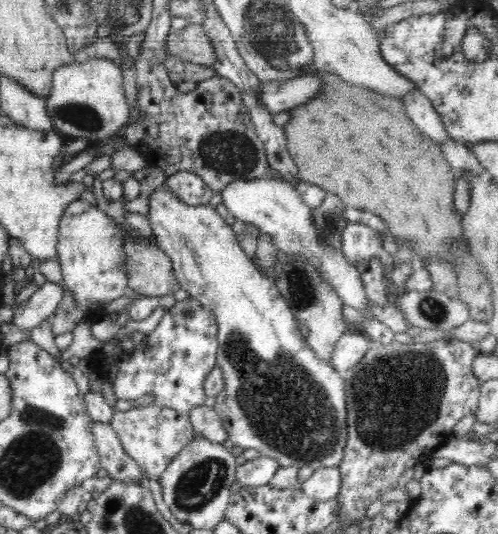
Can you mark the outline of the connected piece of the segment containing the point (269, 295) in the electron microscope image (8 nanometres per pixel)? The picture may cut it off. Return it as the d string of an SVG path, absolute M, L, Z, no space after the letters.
M163 183L161 187L151 192L149 196L149 213L146 217L152 227L152 232L156 236L157 245L170 257L173 273L180 284L182 294L198 300L204 308L210 309L216 318L219 327L219 352L217 353L216 361L217 367L222 370L224 381L226 381L226 388L216 396L213 409L220 417L220 421L222 421L223 426L226 428L229 440L232 441L234 447L257 450L262 456L278 461L281 466L293 466L299 469L302 466L311 466L313 469L339 466L344 458L344 451L348 440L344 375L341 372L336 372L331 365L318 359L314 352L312 352L303 338L303 334L300 333L295 313L276 287L274 279L268 277L262 268L258 266L258 263L244 253L242 247L238 245L237 234L218 214L215 206L188 206L181 200L178 200L171 192L168 192L165 189L165 183Z

